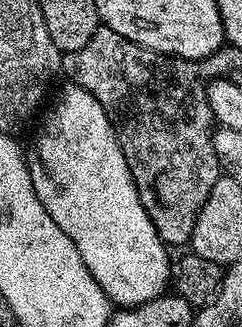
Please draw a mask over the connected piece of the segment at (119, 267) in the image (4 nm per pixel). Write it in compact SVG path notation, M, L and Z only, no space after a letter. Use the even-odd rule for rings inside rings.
M66 86L65 95L46 116L45 123L37 134L37 151L33 155L30 153L27 158L35 192L43 208L47 208L51 220L55 220L55 224L59 224L59 228L63 228L63 232L71 236L75 248L79 248L80 262L87 264L87 272L91 272L95 284L103 288L110 303L128 308L155 300L166 293L171 282L170 251L155 232L155 226L151 224L139 200L139 192L135 188L107 112L101 107L99 100L91 96L91 92L81 86Z

